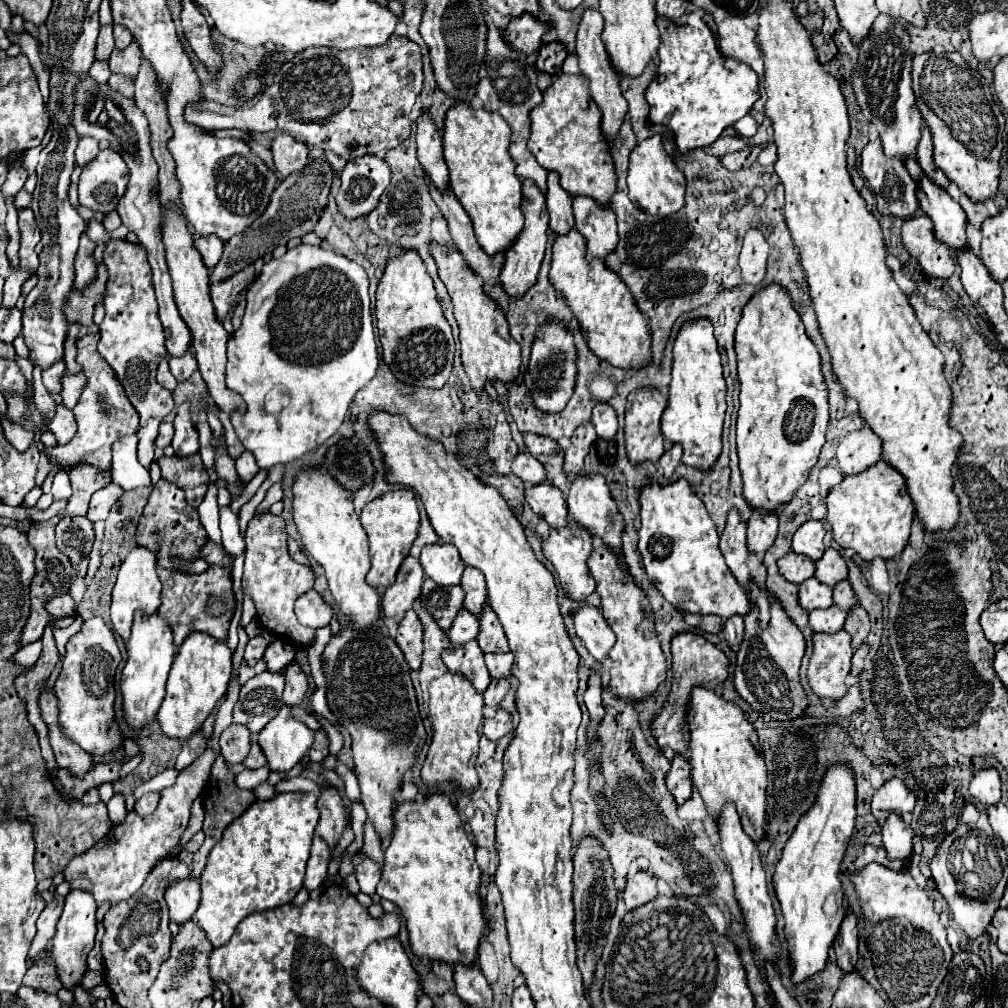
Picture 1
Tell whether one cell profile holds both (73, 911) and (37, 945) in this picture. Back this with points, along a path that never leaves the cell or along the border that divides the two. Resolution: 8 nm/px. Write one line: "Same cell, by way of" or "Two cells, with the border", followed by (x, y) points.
Two cells, with the border (48, 951), (50, 949), (52, 938), (54, 938), (54, 936), (56, 935), (57, 925), (65, 906), (65, 895)

